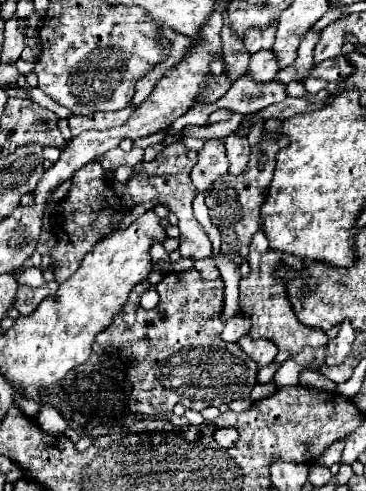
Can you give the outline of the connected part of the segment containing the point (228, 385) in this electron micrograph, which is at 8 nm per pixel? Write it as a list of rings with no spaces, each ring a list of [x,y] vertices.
[[[196,269],[182,273],[166,273],[156,285],[160,303],[150,311],[142,309],[140,305],[140,297],[148,289],[150,283],[138,283],[132,289],[122,313],[118,313],[114,323],[96,337],[96,343],[112,345],[112,349],[118,351],[120,359],[126,363],[128,381],[132,383],[130,411],[166,417],[172,413],[172,407],[176,403],[182,403],[186,409],[192,411],[202,411],[210,405],[218,407],[222,403],[232,403],[236,399],[250,397],[254,385],[258,383],[258,365],[250,357],[246,357],[246,353],[242,353],[238,343],[226,343],[220,339],[220,333],[224,329],[224,323],[220,319],[224,311],[224,281],[204,281]]]

